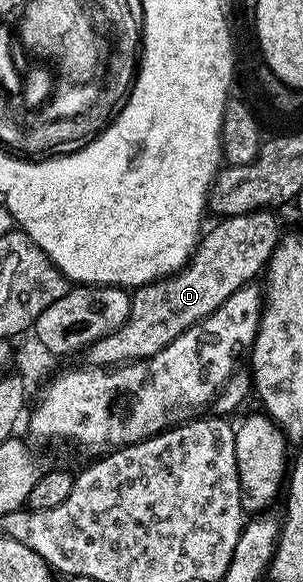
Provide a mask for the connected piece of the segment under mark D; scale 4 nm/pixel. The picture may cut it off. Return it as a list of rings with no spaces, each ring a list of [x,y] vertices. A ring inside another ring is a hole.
[[[269,209],[253,210],[240,216],[222,218],[201,235],[198,248],[190,261],[175,274],[137,287],[130,300],[128,320],[116,332],[96,340],[88,348],[89,365],[109,367],[156,356],[160,348],[172,344],[180,332],[204,320],[232,292],[251,285],[254,277],[265,271],[272,252],[278,246],[280,229]]]

